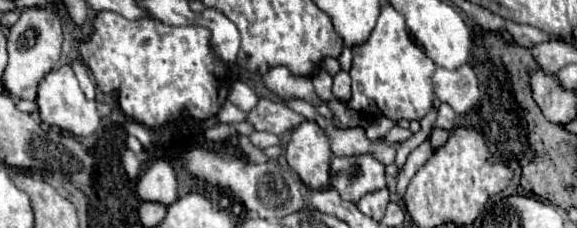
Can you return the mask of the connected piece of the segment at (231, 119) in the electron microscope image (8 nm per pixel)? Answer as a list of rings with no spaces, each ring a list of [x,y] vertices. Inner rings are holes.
[[[229,100],[225,101],[217,114],[219,122],[225,124],[246,121],[247,116],[247,112],[237,108]]]

